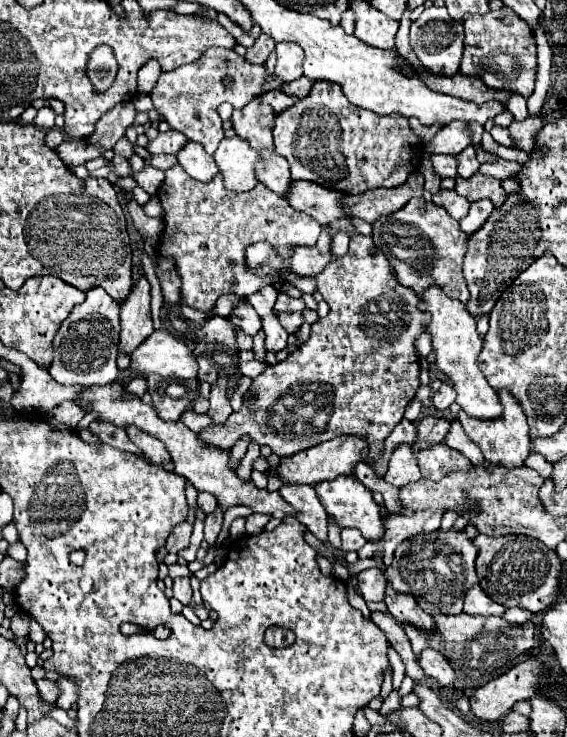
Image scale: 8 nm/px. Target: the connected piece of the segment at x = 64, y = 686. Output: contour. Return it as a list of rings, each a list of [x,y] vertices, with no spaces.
[[[58,679],[58,689],[60,689],[60,695],[56,699],[56,705],[60,709],[68,711],[72,707],[72,703],[76,703],[76,687],[74,687],[74,683],[70,683],[66,679]]]

